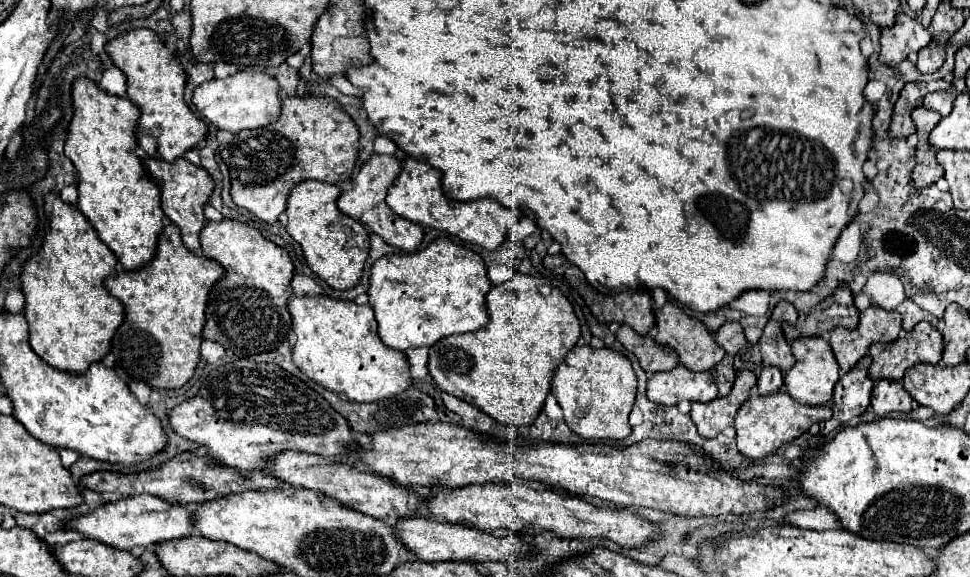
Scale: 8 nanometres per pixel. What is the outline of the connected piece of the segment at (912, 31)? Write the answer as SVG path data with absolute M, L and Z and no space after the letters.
M903 13L897 15L895 25L881 31L879 61L895 67L907 59L909 53L917 53L931 43L931 33L917 21Z

